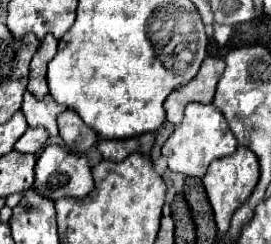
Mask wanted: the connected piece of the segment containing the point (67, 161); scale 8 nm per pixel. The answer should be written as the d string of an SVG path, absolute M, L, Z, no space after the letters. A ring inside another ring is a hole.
M46 146L38 160L36 160L36 180L34 180L34 188L52 200L64 198L64 196L72 196L72 198L84 198L92 188L92 174L90 174L90 166L88 166L88 158L82 154L76 154L68 148L62 146Z

